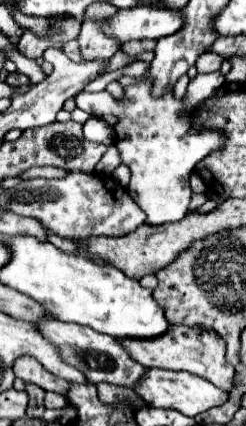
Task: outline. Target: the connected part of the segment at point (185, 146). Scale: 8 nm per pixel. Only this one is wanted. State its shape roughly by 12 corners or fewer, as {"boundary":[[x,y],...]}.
{"boundary":[[196,75],[182,101],[150,83],[80,93],[90,115],[116,115],[146,223],[188,215],[194,165],[222,145],[190,117],[224,83]]}

